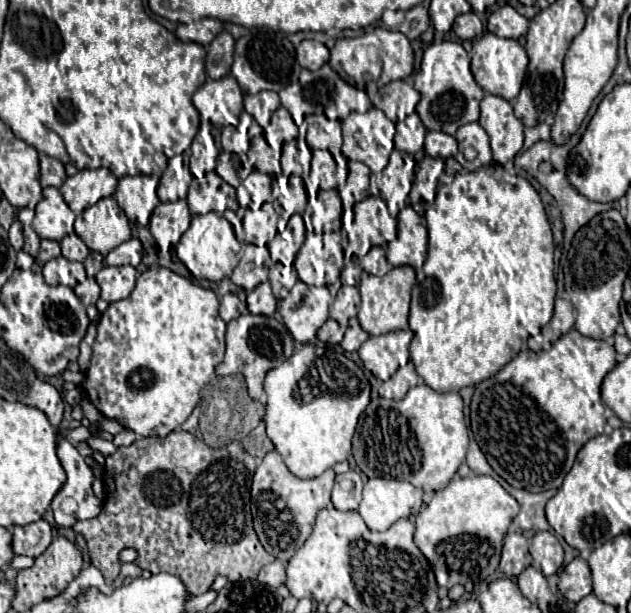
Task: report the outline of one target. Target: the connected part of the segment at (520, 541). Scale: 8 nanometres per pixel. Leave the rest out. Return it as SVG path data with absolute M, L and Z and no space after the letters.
M509 532L505 536L499 570L507 578L517 578L531 562L533 562L533 558L529 554L529 540L519 532Z

